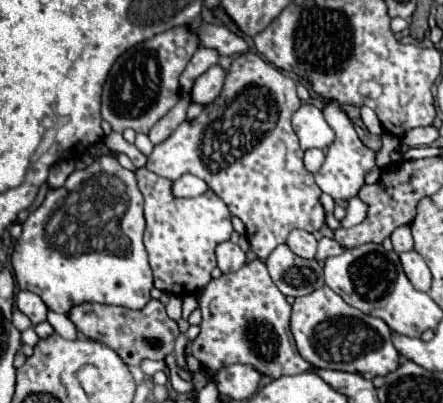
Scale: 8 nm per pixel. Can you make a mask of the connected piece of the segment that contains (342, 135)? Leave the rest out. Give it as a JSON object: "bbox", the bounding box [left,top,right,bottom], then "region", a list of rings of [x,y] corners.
{"bbox":[314,102,376,202],"region":[[[328,102],[322,112],[326,116],[326,122],[330,124],[330,128],[336,132],[336,138],[328,146],[326,160],[324,160],[322,168],[314,174],[314,178],[316,178],[316,184],[320,186],[320,190],[326,192],[326,194],[330,194],[336,202],[338,200],[350,200],[350,198],[358,196],[360,188],[366,184],[366,176],[376,168],[376,152],[370,150],[356,136],[356,130],[354,130],[350,118],[342,112],[342,108],[340,108],[338,102]]]}

